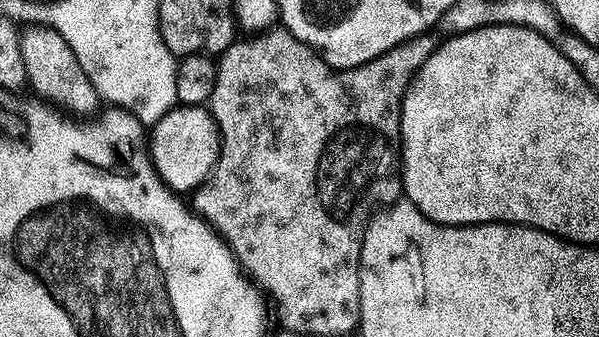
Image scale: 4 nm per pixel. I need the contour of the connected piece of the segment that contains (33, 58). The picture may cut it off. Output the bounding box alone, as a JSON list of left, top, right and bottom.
[21,27,101,119]

